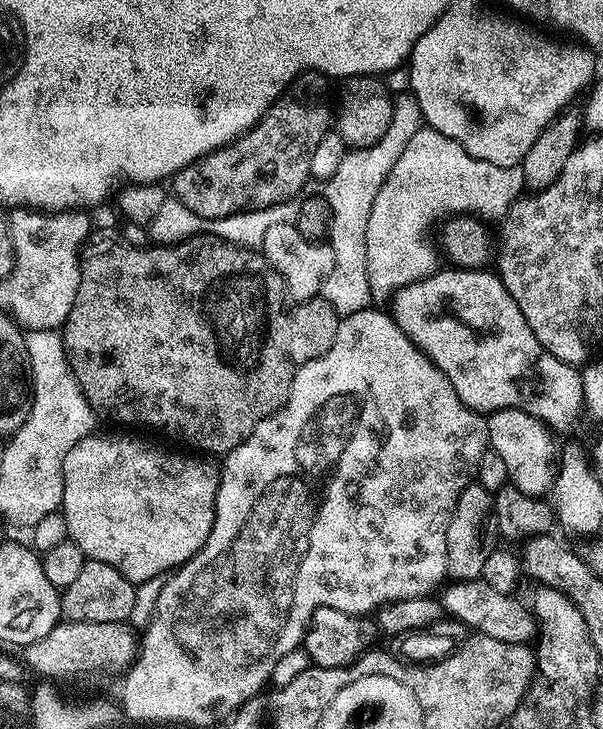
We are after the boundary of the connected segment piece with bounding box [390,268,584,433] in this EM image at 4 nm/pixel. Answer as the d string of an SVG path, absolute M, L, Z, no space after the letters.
M448 268L437 270L431 276L415 280L404 288L397 288L391 297L390 315L396 325L434 362L454 386L458 398L467 408L481 414L517 408L537 416L557 433L564 432L581 415L584 403L581 373L573 365L554 358L534 338L518 302L506 290L499 275L488 272L455 272Z

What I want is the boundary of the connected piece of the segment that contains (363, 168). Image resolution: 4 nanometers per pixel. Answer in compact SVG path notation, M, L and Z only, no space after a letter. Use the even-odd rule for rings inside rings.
M400 94L395 97L392 121L380 140L368 148L352 148L345 151L338 170L323 185L324 201L332 208L332 227L327 239L334 250L334 270L326 278L322 289L322 298L330 302L337 316L343 318L373 303L370 290L370 278L366 274L366 222L370 222L370 210L378 190L384 185L384 179L394 170L398 154L406 150L406 142L422 126L422 115L416 97Z

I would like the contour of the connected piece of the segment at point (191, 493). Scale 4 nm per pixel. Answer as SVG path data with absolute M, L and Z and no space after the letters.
M99 436L82 438L64 463L62 517L68 527L67 539L83 550L89 560L114 566L127 580L139 585L156 575L168 574L186 563L210 538L216 517L216 495L220 472L196 454L171 452L140 436Z

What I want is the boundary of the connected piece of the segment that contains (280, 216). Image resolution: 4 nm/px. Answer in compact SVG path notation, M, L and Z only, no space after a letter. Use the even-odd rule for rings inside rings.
M300 193L293 199L288 199L286 203L275 204L260 211L230 214L226 218L218 218L217 220L203 220L198 214L194 214L194 210L186 210L186 206L182 206L180 200L166 198L162 202L162 210L158 214L158 218L154 218L150 228L151 231L156 231L155 243L160 246L165 244L181 244L184 240L202 235L217 236L226 242L241 246L259 246L270 226L296 223L299 211L302 210L304 197L305 195Z

